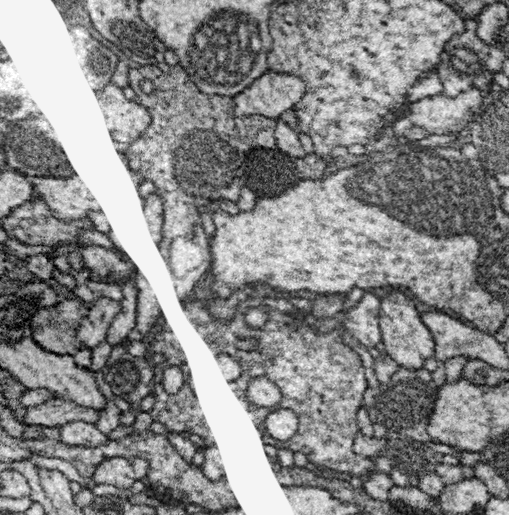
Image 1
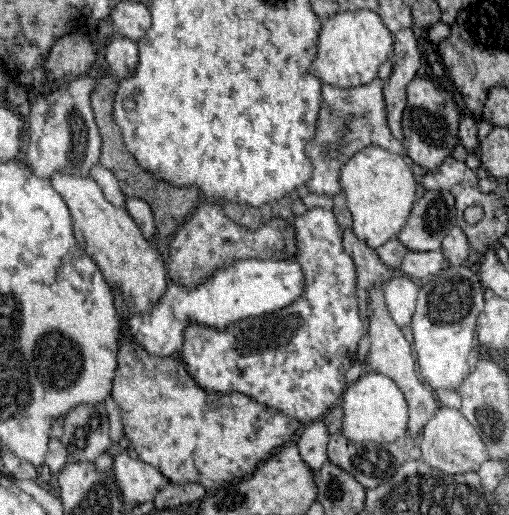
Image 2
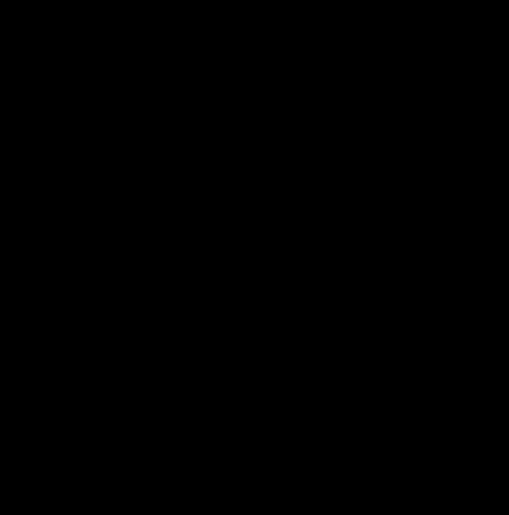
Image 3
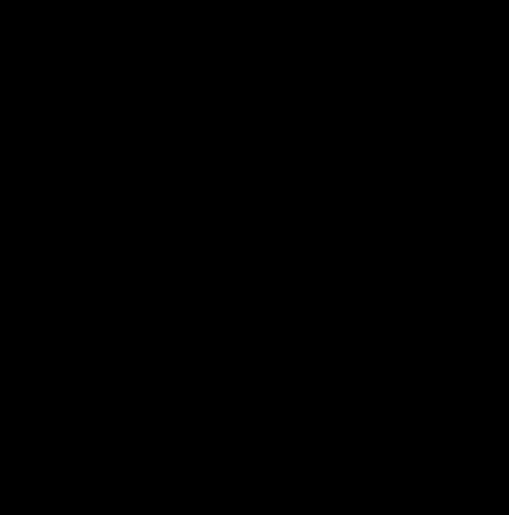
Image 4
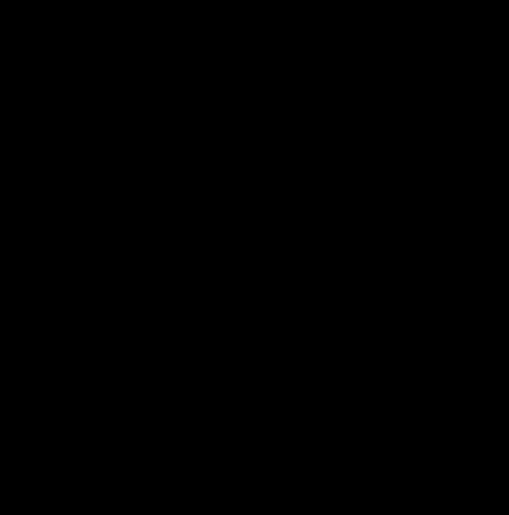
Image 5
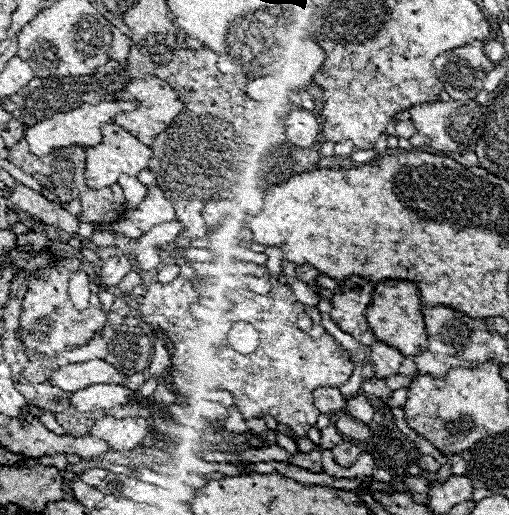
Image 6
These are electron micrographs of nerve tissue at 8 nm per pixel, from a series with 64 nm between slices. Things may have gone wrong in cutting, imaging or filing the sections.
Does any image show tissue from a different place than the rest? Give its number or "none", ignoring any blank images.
2

